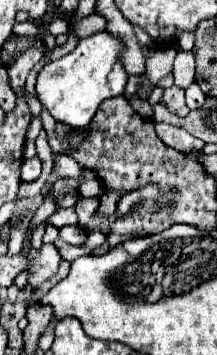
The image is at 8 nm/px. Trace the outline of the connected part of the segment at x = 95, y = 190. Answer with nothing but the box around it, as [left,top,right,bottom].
[79,180,104,198]

